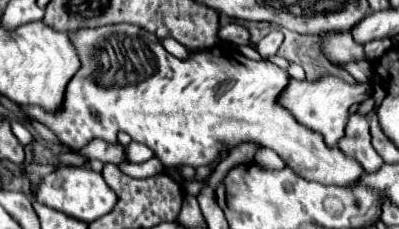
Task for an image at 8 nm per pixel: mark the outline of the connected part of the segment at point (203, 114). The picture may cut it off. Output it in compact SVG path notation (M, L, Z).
M128 23L104 25L98 29L80 29L68 35L80 53L82 67L68 83L62 109L56 113L46 113L40 107L22 109L30 117L48 125L56 133L56 137L70 149L80 149L92 139L118 143L116 133L126 131L132 141L148 145L166 167L174 169L176 165L210 165L224 145L232 149L242 141L254 141L262 147L274 149L286 161L286 165L292 167L300 177L324 185L350 187L352 183L358 183L360 177L364 177L366 173L364 167L356 163L356 159L348 159L348 155L344 155L338 147L328 147L318 131L296 123L290 111L284 111L280 105L276 105L278 93L288 85L288 73L286 69L270 61L254 61L244 57L240 51L238 57L234 57L234 53L224 47L196 51L190 55L190 59L180 61L162 47L156 35L144 31L138 25Z

